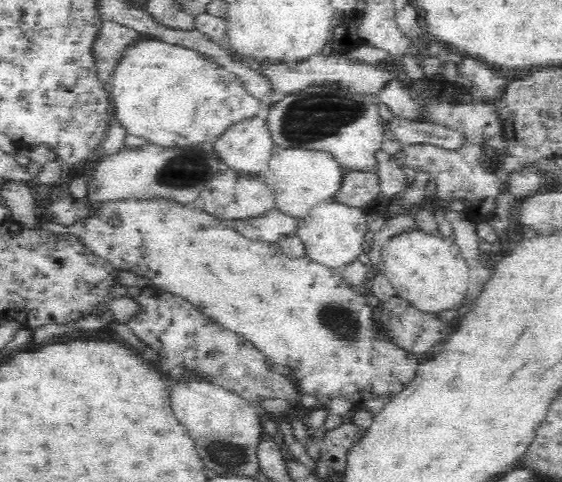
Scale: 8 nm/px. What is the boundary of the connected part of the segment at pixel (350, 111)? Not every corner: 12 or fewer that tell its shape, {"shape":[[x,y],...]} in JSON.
{"shape":[[348,85],[262,112],[275,145],[375,171],[378,102]]}

